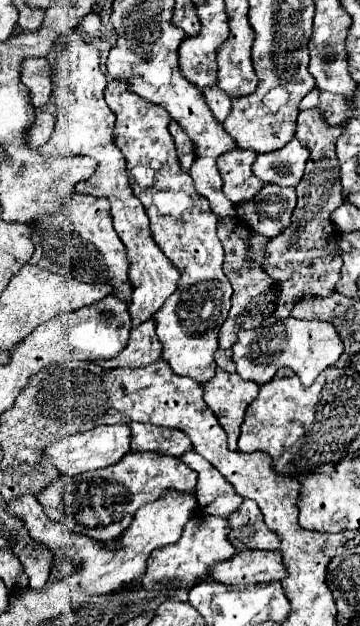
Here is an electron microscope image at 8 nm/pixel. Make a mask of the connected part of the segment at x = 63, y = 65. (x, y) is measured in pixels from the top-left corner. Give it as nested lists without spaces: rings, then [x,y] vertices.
[[[72,31],[66,35],[66,45],[58,53],[56,65],[56,129],[48,141],[48,145],[40,147],[44,157],[60,155],[60,157],[76,157],[76,155],[90,155],[98,161],[98,167],[90,179],[78,183],[74,191],[78,195],[96,195],[110,201],[114,229],[120,235],[122,243],[128,249],[130,259],[130,281],[134,285],[132,291],[132,305],[130,315],[134,321],[148,321],[152,315],[162,307],[162,303],[176,291],[180,273],[156,245],[150,233],[150,221],[144,215],[142,203],[134,197],[130,189],[130,179],[126,173],[126,163],[122,159],[122,151],[112,141],[114,119],[116,115],[104,101],[104,87],[106,75],[100,71],[100,57],[92,43],[84,43],[80,33]]]

